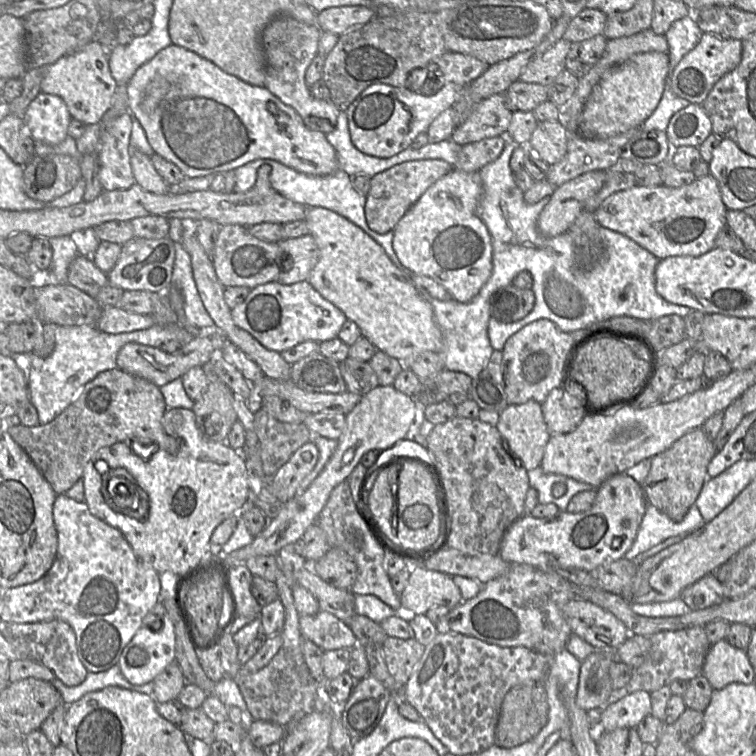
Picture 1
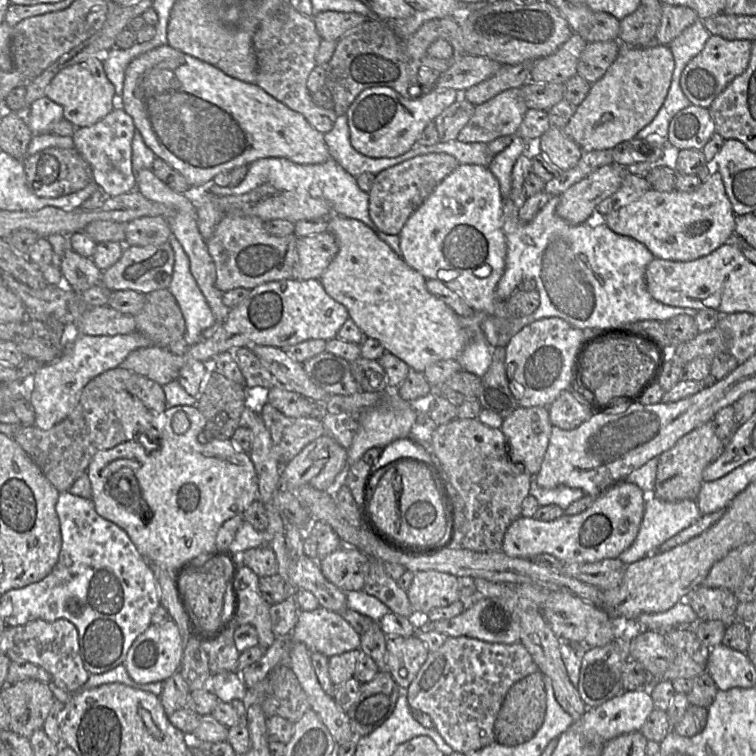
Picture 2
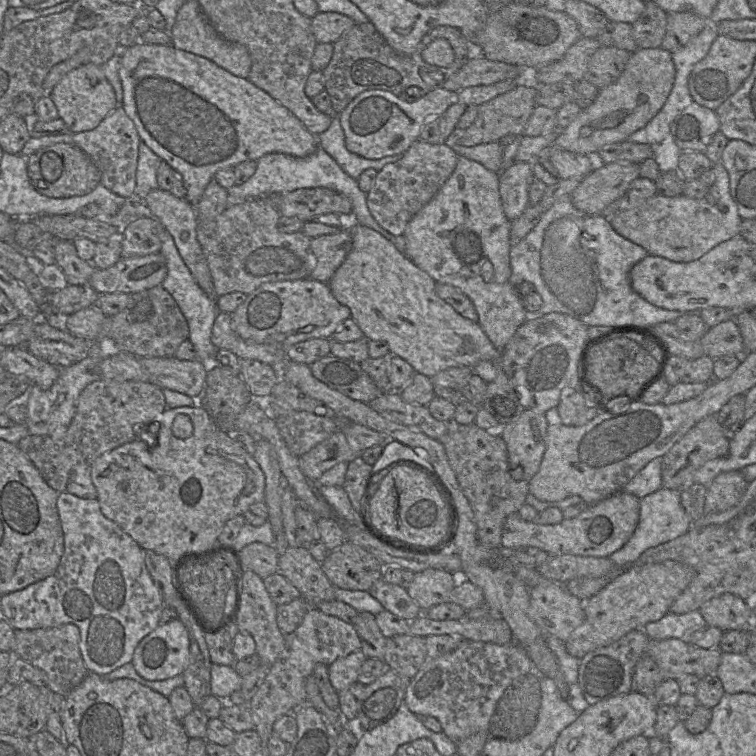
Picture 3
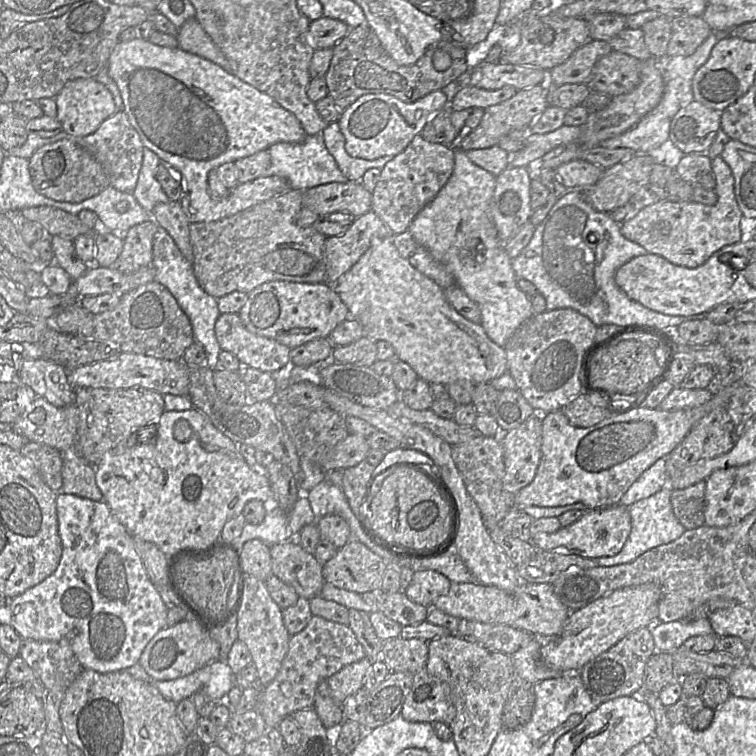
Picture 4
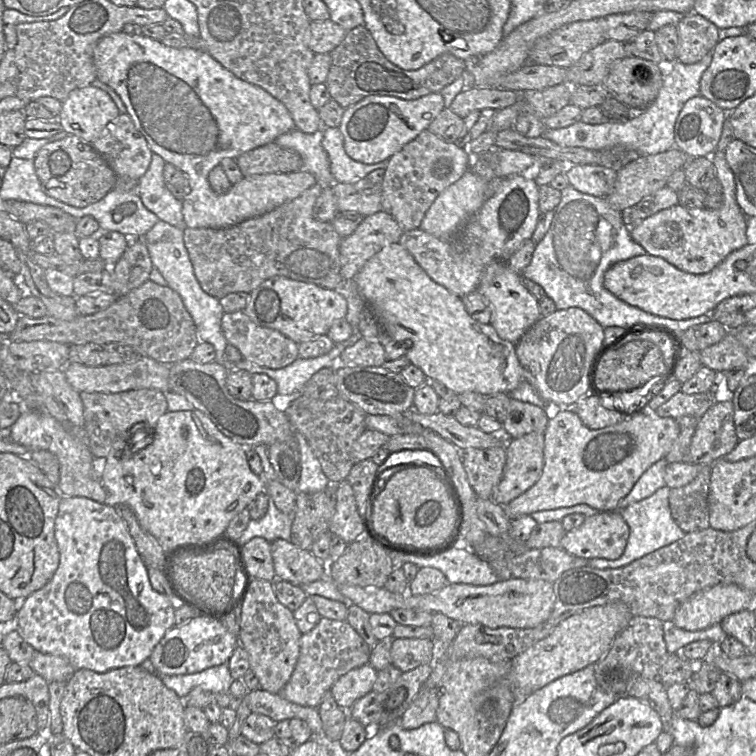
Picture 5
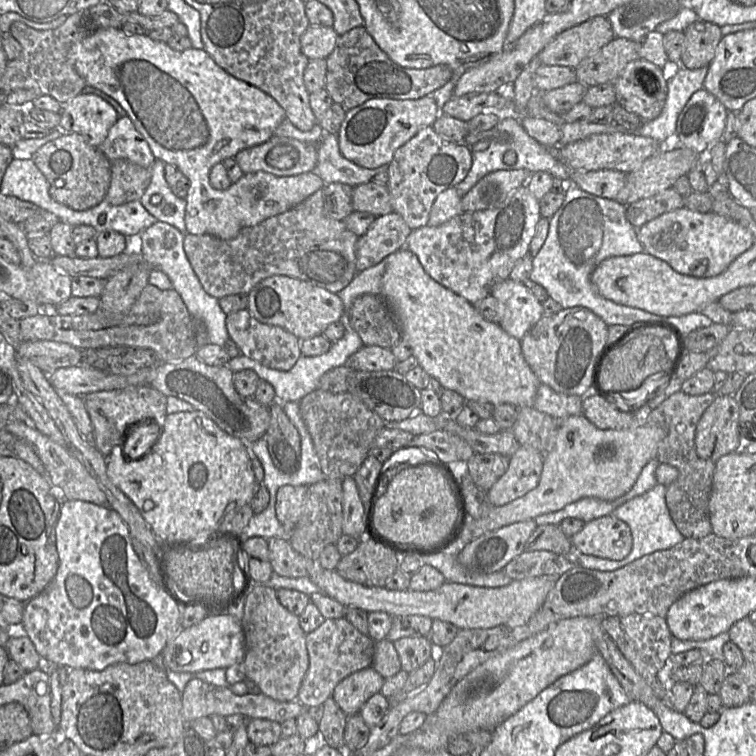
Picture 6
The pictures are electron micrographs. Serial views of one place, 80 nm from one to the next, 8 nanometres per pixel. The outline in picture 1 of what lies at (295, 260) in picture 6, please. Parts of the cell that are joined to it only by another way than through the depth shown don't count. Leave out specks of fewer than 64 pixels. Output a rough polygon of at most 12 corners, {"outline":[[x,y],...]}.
{"outline":[[221,225],[211,254],[225,287],[277,281],[282,250]]}

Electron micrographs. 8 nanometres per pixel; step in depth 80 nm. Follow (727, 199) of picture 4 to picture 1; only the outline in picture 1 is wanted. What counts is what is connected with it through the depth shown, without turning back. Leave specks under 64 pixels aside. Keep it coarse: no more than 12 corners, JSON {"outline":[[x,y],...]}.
{"outline":[[709,174],[636,185],[593,214],[660,260],[716,247],[727,225]]}

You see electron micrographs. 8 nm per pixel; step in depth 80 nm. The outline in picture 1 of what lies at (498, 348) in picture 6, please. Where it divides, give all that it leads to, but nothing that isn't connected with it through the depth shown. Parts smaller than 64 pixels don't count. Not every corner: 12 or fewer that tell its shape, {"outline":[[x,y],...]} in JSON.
{"outline":[[322,207],[307,281],[376,348],[440,352],[430,302],[360,227]]}

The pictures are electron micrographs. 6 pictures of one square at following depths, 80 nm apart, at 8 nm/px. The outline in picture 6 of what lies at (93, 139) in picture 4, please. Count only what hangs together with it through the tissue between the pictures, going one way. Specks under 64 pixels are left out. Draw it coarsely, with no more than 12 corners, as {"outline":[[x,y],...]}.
{"outline":[[129,116],[98,149],[150,168],[156,158]]}

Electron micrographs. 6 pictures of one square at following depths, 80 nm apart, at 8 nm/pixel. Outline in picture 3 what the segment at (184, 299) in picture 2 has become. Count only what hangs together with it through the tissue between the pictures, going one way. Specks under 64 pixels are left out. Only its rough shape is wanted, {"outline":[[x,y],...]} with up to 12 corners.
{"outline":[[163,233],[162,286],[189,326],[198,360],[214,365],[220,312],[196,282],[173,237]]}

